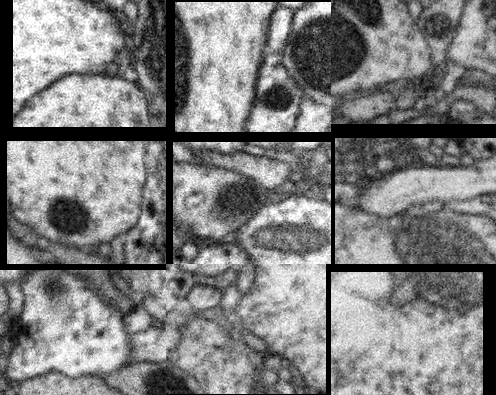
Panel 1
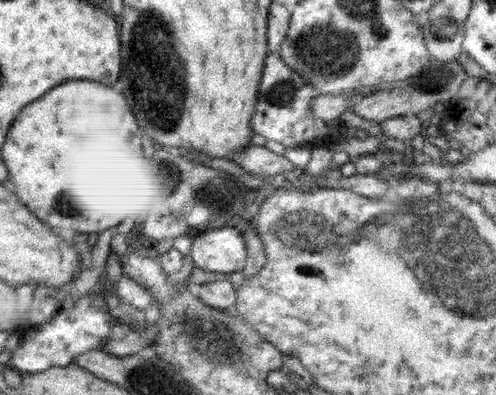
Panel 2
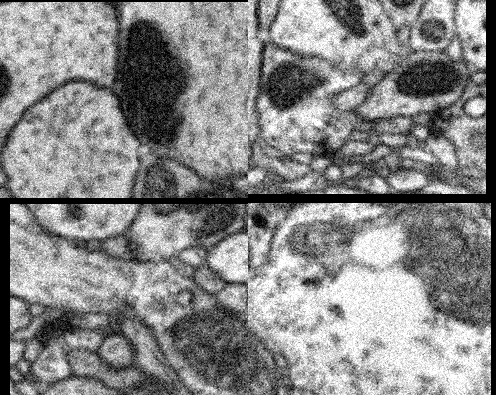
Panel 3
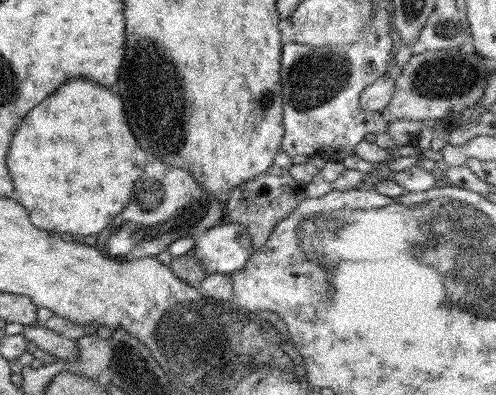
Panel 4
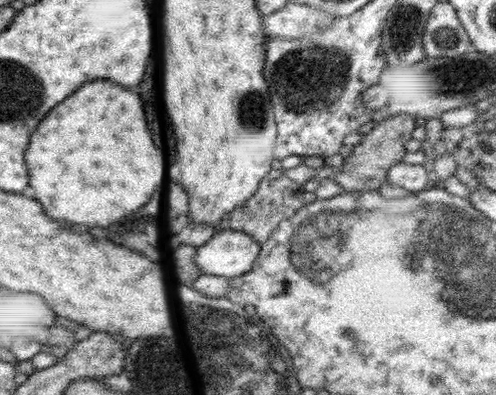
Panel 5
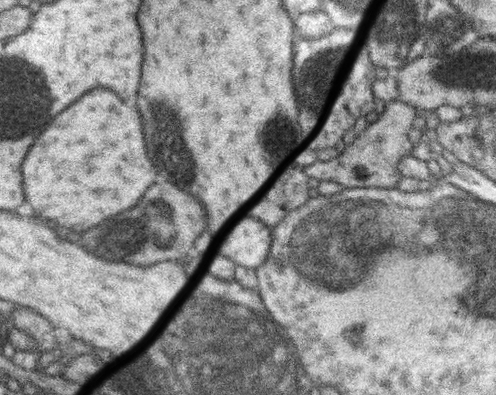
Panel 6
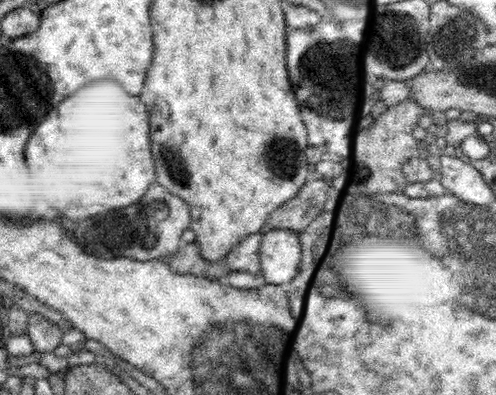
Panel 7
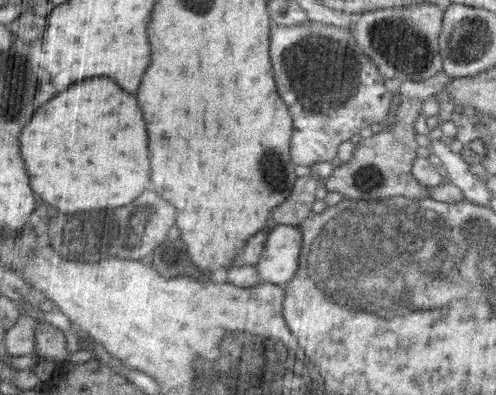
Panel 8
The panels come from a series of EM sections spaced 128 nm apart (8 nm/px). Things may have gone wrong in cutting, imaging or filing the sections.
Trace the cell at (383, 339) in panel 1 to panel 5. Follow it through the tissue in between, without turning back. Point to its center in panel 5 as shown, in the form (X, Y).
(415, 311)

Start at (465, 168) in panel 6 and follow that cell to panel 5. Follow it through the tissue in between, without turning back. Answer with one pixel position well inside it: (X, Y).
(492, 206)

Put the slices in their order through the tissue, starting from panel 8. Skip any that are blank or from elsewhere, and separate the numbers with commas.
8, 7, 6, 5, 4, 3, 2, 1

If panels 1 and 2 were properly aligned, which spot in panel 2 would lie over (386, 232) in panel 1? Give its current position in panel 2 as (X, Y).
(379, 226)

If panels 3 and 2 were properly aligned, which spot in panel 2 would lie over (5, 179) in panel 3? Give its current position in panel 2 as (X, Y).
(11, 175)

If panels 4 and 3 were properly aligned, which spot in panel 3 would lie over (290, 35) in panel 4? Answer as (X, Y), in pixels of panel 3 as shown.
(275, 33)

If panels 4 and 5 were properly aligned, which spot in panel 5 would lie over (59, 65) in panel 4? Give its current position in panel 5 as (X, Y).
(67, 70)

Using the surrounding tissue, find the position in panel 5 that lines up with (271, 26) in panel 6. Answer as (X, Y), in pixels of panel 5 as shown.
(237, 18)

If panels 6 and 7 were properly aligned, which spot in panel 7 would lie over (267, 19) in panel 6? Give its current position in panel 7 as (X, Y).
(265, 13)

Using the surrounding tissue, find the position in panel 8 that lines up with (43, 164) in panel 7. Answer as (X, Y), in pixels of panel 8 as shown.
(37, 163)

